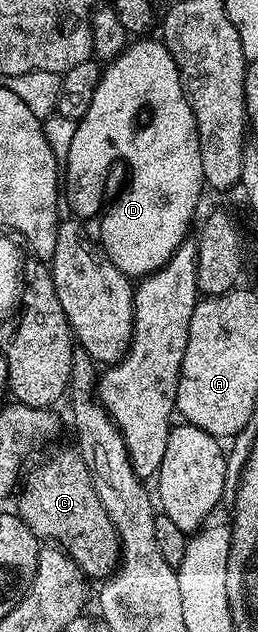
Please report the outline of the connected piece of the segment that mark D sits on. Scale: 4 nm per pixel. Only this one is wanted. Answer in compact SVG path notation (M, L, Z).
M143 38L132 43L120 56L110 61L102 69L102 76L93 96L92 105L89 106L89 112L85 114L83 120L74 125L65 161L66 203L67 200L71 203L72 210L76 212L72 213L76 217L82 218L84 221L96 220L99 223L99 232L97 231L98 243L113 262L113 266L117 266L117 270L121 270L125 275L132 278L149 276L169 262L171 255L183 245L184 240L188 239L190 232L187 231L191 228L191 219L195 216L195 207L199 204L199 195L205 192L197 122L195 121L191 104L187 100L187 93L183 87L183 78L177 70L177 62L173 62L173 58L165 45L158 39L151 39Z

